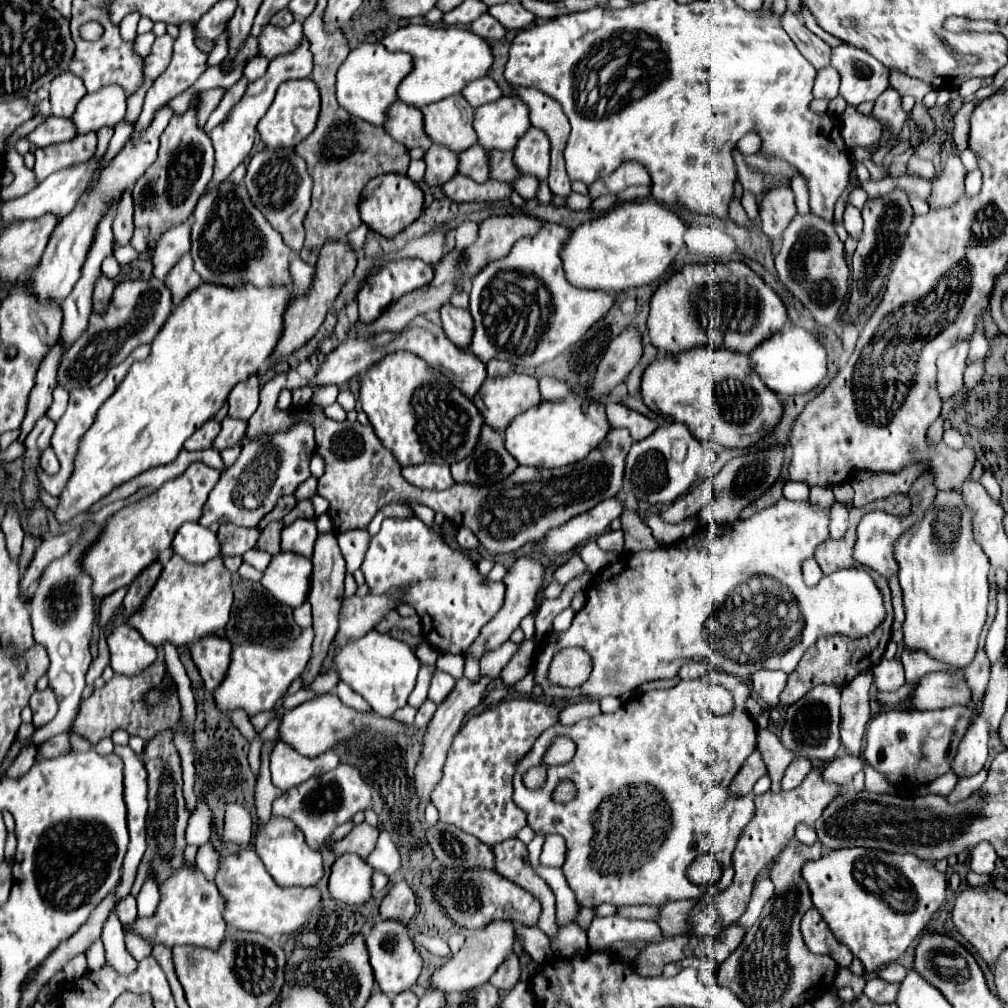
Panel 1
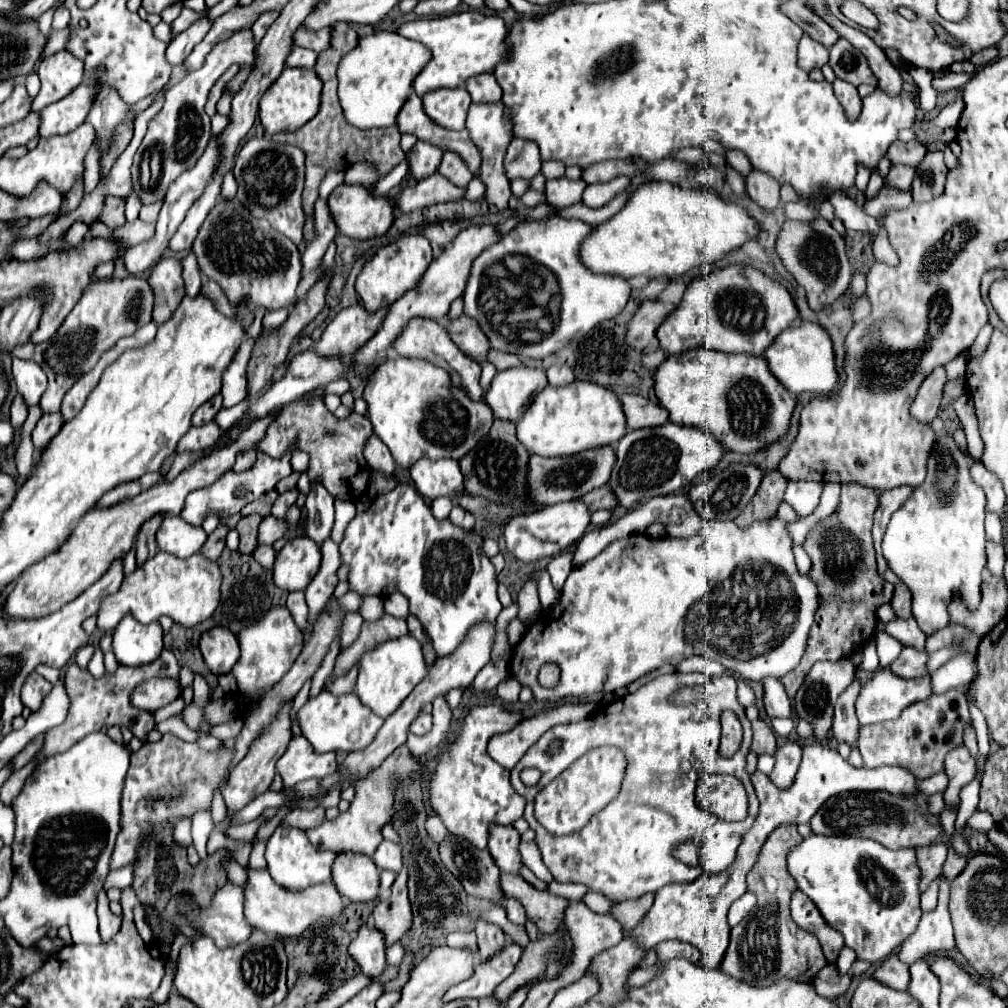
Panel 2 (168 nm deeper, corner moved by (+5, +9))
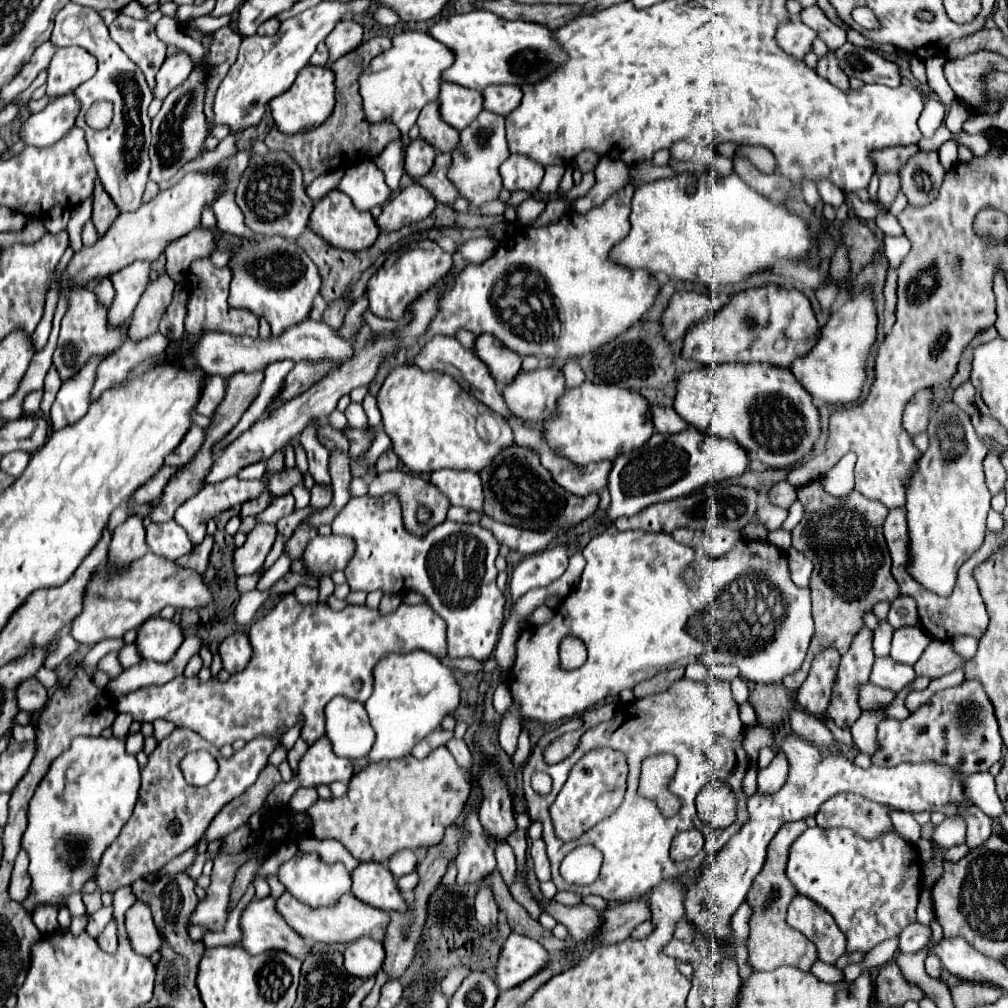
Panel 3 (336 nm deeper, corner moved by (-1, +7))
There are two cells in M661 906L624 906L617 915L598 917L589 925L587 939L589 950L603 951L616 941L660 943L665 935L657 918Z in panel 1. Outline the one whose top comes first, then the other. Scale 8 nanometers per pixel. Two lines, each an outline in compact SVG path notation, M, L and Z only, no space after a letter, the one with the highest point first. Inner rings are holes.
M624 906L618 909L621 917L634 918L640 920L657 920L661 914L661 906Z
M611 915L595 916L589 925L587 939L589 950L603 951L616 941L660 943L665 935L657 920L640 920Z

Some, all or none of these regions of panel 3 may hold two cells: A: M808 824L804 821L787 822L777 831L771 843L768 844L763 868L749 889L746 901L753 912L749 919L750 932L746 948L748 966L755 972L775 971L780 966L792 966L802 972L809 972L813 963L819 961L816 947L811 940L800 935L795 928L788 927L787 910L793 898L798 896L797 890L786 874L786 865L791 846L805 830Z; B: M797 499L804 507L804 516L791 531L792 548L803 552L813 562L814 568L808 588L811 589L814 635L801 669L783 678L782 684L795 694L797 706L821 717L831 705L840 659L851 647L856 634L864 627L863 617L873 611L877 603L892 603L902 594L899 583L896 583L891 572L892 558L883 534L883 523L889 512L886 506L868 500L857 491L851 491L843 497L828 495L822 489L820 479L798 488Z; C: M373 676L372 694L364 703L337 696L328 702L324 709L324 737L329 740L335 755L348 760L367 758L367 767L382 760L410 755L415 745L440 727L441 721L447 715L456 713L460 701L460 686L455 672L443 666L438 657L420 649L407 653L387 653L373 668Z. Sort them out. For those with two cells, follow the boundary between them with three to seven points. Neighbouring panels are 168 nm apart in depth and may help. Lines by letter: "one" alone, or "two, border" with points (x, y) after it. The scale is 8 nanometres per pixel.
A: one
B: two, border (841, 655), (833, 648), (821, 651), (812, 660), (805, 679), (795, 693)
C: two, border (364, 703), (369, 723), (375, 732), (374, 743), (366, 757)

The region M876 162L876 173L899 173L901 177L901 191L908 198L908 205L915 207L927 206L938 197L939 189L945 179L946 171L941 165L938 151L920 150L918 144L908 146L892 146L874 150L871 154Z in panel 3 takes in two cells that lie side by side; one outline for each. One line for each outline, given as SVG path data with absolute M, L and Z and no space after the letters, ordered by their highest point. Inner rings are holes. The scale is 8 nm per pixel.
M918 144L908 146L892 146L874 150L871 154L872 159L876 162L876 173L885 175L887 173L898 173L907 161L919 153Z
M920 150L900 168L901 191L908 198L908 205L915 207L927 206L938 197L939 189L945 179L946 171L941 165L938 151Z

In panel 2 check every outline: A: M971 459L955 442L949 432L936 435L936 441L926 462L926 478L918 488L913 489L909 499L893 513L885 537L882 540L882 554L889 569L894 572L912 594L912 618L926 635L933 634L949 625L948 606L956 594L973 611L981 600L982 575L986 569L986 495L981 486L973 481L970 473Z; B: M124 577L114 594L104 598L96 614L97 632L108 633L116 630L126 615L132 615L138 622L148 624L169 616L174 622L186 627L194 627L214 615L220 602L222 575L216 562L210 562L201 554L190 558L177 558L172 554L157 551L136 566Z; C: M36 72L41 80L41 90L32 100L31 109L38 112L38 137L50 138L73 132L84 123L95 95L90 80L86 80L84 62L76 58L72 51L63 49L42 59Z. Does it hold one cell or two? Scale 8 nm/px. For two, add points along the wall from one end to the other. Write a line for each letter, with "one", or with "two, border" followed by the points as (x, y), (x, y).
A: one
B: one
C: two, border (85, 80), (74, 86), (56, 101), (45, 105), (37, 111)

